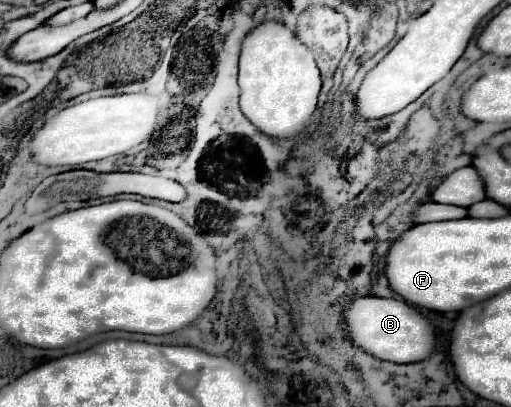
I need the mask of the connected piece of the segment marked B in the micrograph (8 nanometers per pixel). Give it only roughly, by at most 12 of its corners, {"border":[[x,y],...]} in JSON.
{"border":[[354,298],[352,342],[412,364],[436,350],[432,320],[404,300]]}

